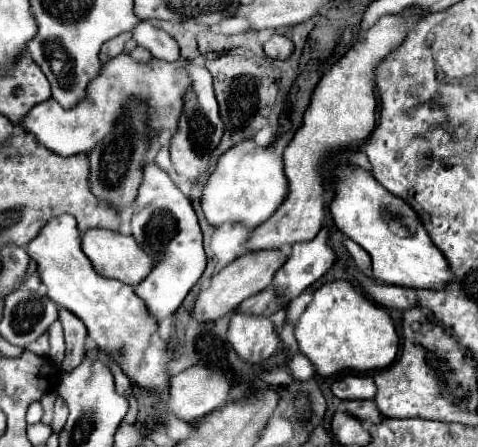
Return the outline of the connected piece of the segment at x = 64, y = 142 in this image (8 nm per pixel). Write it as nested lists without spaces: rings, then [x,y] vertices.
[[[121,53],[103,63],[99,75],[87,87],[85,99],[81,99],[75,107],[63,109],[59,103],[55,103],[55,99],[43,101],[25,115],[21,127],[23,131],[33,133],[41,145],[55,151],[57,155],[89,155],[103,141],[103,137],[111,133],[111,127],[115,127],[127,105],[137,101],[145,105],[145,127],[149,129],[149,139],[157,135],[161,145],[169,145],[171,135],[175,135],[175,127],[179,125],[187,87],[191,87],[191,79],[187,79],[187,71],[183,71],[183,57],[173,63],[159,59],[135,63],[129,53]]]

